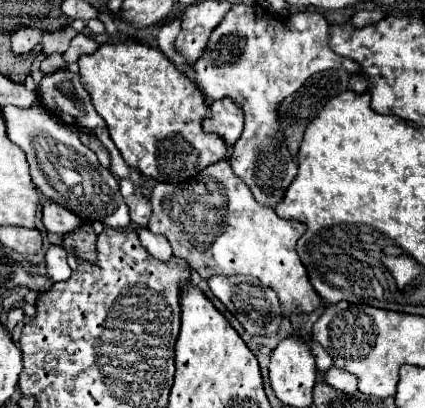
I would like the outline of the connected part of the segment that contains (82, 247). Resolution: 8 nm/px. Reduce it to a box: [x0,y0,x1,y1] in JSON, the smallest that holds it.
[62,225,96,263]

